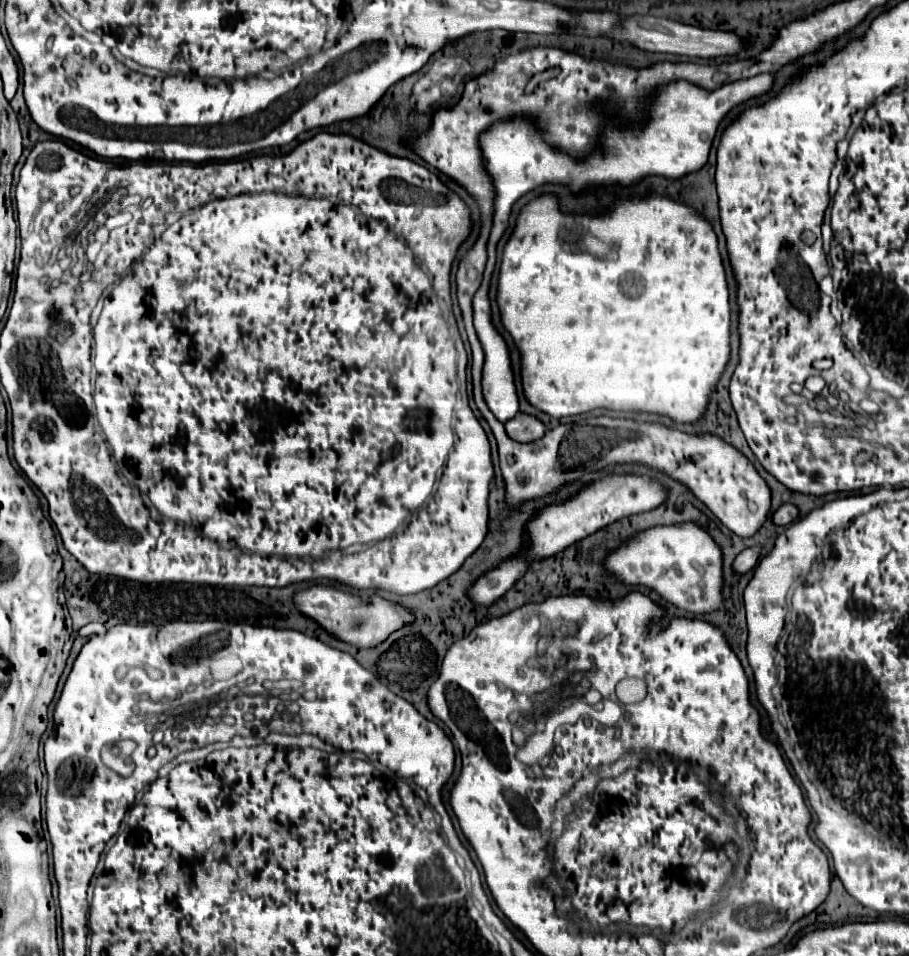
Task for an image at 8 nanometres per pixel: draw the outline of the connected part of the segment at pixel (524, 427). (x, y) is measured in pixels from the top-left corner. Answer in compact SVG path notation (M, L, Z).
M518 414L514 416L512 420L508 420L504 424L506 428L506 434L512 438L512 440L518 440L518 442L534 442L538 438L544 436L544 424L540 420L536 420L534 416L528 416L528 414Z

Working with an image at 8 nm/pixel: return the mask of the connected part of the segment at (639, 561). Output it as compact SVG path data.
M692 522L682 526L656 526L646 532L640 532L638 536L628 540L628 544L624 544L622 548L610 552L604 566L610 574L614 574L614 566L618 566L620 572L616 574L622 582L644 584L648 588L654 588L666 602L680 606L690 614L706 614L708 610L722 606L722 552L718 544L710 538L710 534L694 526Z

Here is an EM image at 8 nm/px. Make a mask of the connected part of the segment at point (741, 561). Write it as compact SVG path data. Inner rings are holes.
M746 548L746 550L742 550L742 552L734 558L732 570L734 570L736 574L746 574L748 570L752 570L752 568L756 566L756 562L758 562L758 554L756 554L754 550Z

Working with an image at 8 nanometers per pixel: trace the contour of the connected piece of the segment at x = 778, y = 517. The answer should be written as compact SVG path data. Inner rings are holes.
M782 504L782 506L772 514L772 522L774 522L776 526L786 526L786 524L790 524L796 516L798 516L798 508L794 508L792 504Z

